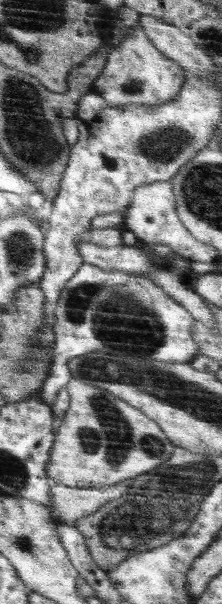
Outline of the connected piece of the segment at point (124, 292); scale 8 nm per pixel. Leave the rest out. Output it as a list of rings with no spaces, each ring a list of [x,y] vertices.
[[[84,263],[73,279],[69,280],[55,310],[56,342],[53,351],[55,361],[44,386],[44,401],[49,403],[49,406],[55,404],[59,390],[73,378],[68,367],[68,362],[73,358],[84,357],[94,351],[103,351],[129,359],[189,363],[200,354],[200,344],[197,344],[193,334],[196,326],[195,316],[173,296],[169,296],[160,284],[153,283],[153,279],[149,279],[148,276],[133,275],[120,270],[103,270],[101,267]]]

